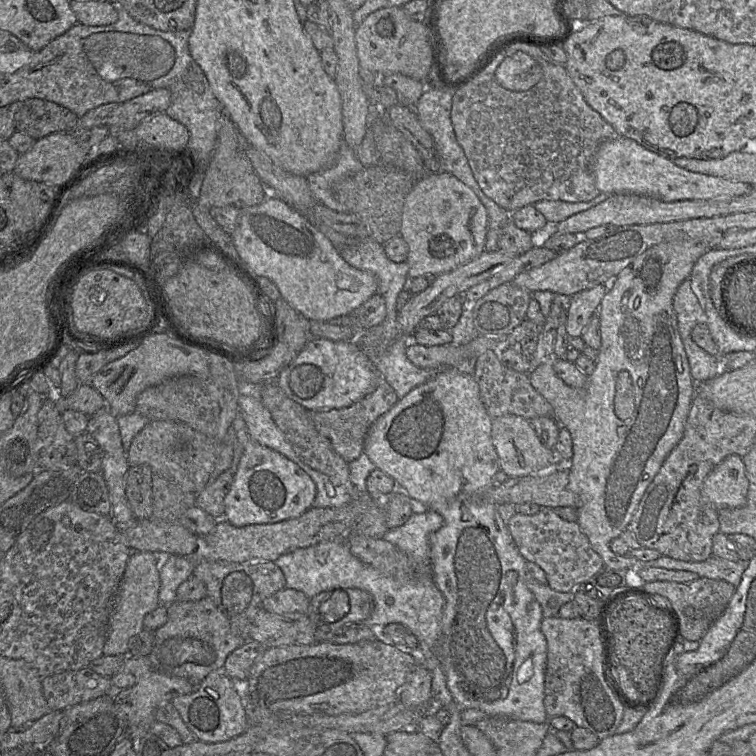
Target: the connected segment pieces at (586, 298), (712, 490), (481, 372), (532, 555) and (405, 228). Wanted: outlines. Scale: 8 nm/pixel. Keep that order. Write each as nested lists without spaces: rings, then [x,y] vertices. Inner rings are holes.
[[[598,284],[576,293],[568,302],[566,331],[570,337],[580,337],[591,317],[597,313],[608,289],[608,284]]]
[[[732,454],[707,475],[701,495],[716,509],[738,508],[747,502],[748,487],[743,458]]]
[[[487,350],[477,357],[473,377],[479,386],[481,400],[492,418],[509,414],[528,420],[554,418],[552,405],[531,385],[529,373],[506,367],[499,359],[498,350]]]
[[[542,507],[535,515],[516,512],[509,520],[508,528],[519,553],[545,572],[547,584],[555,591],[570,592],[606,567],[578,523],[562,519],[552,508]]]
[[[447,172],[427,173],[416,181],[407,195],[403,211],[400,236],[407,242],[408,278],[404,290],[410,291],[411,279],[434,274],[438,276],[451,272],[474,260],[484,252],[488,229],[488,213],[474,191],[454,175]]]

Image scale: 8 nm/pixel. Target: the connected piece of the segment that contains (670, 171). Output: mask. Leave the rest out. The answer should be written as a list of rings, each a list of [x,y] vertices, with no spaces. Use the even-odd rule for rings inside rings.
[[[624,136],[607,140],[598,147],[593,161],[593,172],[600,192],[636,193],[667,202],[727,199],[744,195],[753,187],[748,183],[686,170],[675,165],[671,159],[648,150]]]

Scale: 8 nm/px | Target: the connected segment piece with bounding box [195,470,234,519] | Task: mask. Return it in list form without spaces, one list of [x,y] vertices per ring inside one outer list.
[[[229,470],[222,473],[214,483],[208,484],[197,494],[195,506],[216,519],[224,519],[224,499],[234,481],[234,474]]]

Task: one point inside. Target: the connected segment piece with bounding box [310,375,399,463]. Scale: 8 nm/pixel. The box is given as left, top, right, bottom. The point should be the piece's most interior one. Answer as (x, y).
(346, 428)

